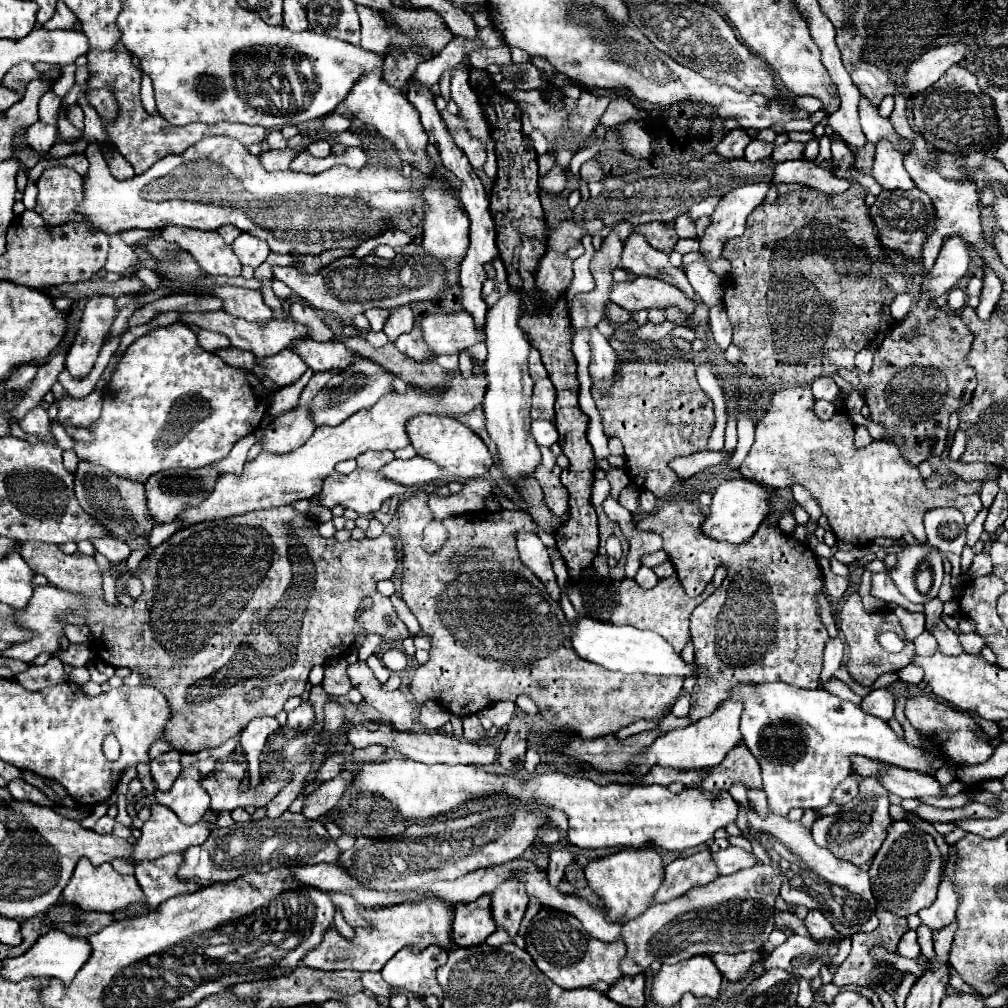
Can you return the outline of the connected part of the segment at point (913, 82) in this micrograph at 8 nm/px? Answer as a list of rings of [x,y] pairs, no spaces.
[[[948,44],[942,48],[928,50],[918,60],[914,60],[904,78],[904,88],[910,90],[910,94],[924,92],[928,86],[932,86],[950,66],[958,64],[968,52],[968,46],[964,44]]]

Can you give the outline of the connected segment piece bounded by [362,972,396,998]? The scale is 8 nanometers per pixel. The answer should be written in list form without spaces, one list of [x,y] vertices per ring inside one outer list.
[[[364,972],[362,974],[362,982],[364,982],[364,988],[366,990],[372,990],[374,994],[378,994],[378,996],[384,996],[384,998],[392,998],[392,996],[396,996],[396,992],[394,992],[394,988],[390,988],[384,980],[382,980],[382,976],[380,976],[380,972]]]

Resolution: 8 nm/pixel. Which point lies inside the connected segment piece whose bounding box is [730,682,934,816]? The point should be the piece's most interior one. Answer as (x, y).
(802, 738)

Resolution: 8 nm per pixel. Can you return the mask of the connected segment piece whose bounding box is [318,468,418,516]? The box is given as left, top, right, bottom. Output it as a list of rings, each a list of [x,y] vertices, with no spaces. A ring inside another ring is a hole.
[[[356,468],[352,474],[338,474],[332,472],[330,476],[324,478],[322,490],[318,494],[318,502],[324,508],[334,508],[334,506],[342,506],[342,508],[350,508],[354,512],[358,512],[358,516],[370,516],[372,512],[376,512],[380,508],[380,504],[390,498],[390,496],[408,496],[410,492],[418,490],[418,486],[398,486],[392,484],[390,480],[380,480],[378,472],[368,472],[362,468]]]

